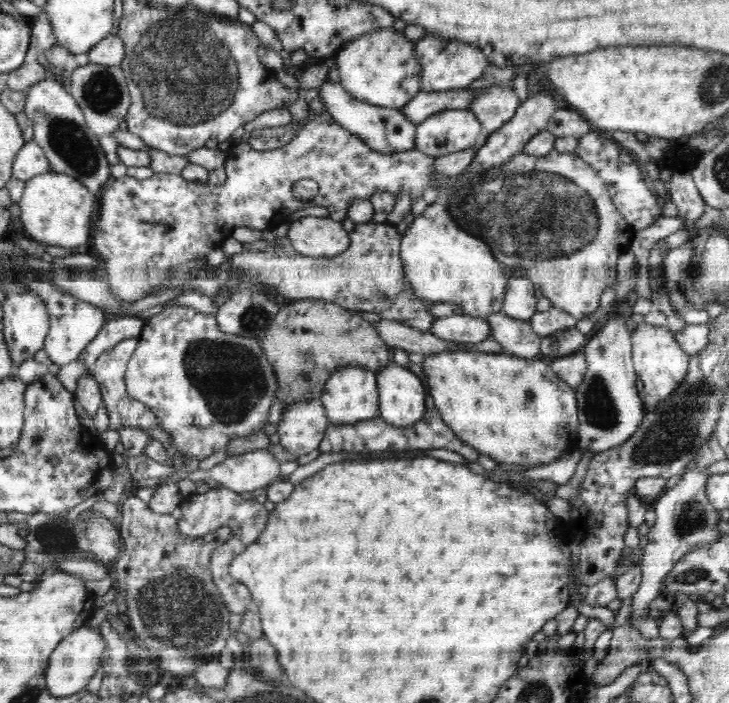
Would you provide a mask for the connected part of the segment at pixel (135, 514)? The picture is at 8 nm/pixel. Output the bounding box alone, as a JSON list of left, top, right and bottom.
[114,492,232,676]

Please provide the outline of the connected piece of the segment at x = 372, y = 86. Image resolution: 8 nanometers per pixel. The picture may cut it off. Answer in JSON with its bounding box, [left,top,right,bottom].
[334,27,421,109]

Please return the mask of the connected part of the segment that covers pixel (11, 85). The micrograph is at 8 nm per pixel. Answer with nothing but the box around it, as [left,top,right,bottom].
[3,46,51,91]

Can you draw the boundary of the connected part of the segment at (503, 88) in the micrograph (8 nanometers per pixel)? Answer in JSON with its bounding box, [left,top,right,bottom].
[467,82,521,136]

